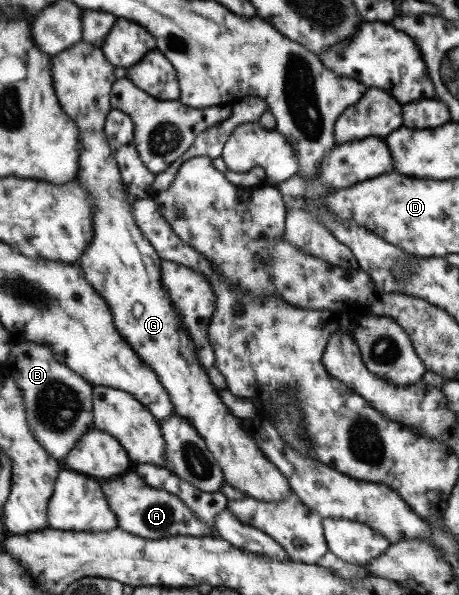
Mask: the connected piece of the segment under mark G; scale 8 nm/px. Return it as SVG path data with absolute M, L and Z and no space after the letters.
M82 40L51 56L50 63L57 102L78 129L81 149L75 176L92 199L93 235L76 261L82 276L107 304L115 331L157 376L169 396L173 413L184 417L205 442L226 484L253 500L277 502L287 497L292 491L285 476L243 432L240 420L221 403L199 365L194 345L180 326L173 302L162 288L160 257L133 221L131 204L124 198L121 174L103 133L104 121L111 109L111 85L116 80L114 67L106 61L98 46Z

